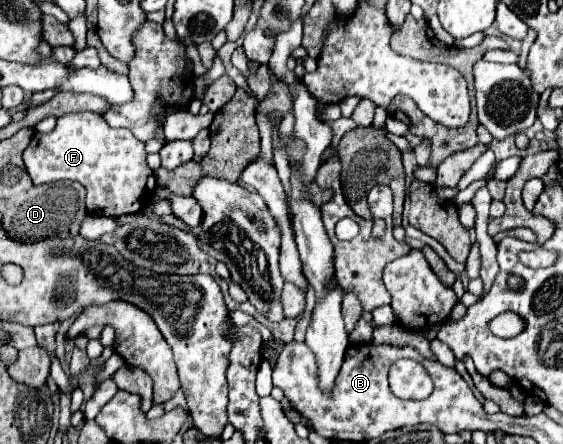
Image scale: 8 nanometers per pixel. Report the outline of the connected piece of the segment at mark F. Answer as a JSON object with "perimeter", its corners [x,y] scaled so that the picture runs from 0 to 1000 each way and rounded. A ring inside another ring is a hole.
{"perimeter":[[[163,250],[107,259],[92,300],[60,300],[43,340],[43,367],[64,417],[103,403],[142,408],[156,430],[153,466],[167,484],[217,489],[249,480],[263,462],[263,439],[270,453],[270,435],[277,430],[277,399],[270,381],[263,390],[256,322],[227,291],[195,286],[185,264]]]}

